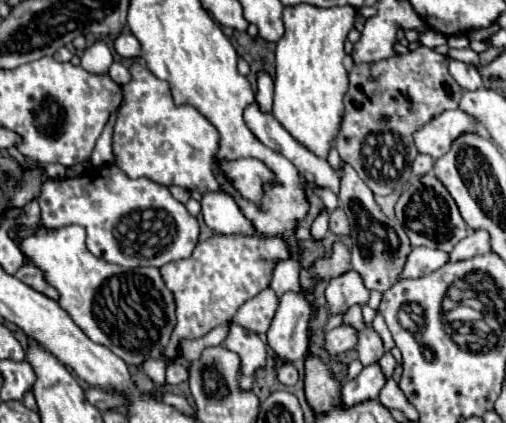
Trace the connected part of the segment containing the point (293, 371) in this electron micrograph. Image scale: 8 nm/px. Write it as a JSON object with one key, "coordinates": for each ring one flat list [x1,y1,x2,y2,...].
{"coordinates":[[287,362,287,364,283,364,283,366,279,368,279,380,281,380,283,384,287,384,287,386,293,386,293,384,297,382,297,378,299,378,299,374,297,374,297,368,295,368,291,362]]}

